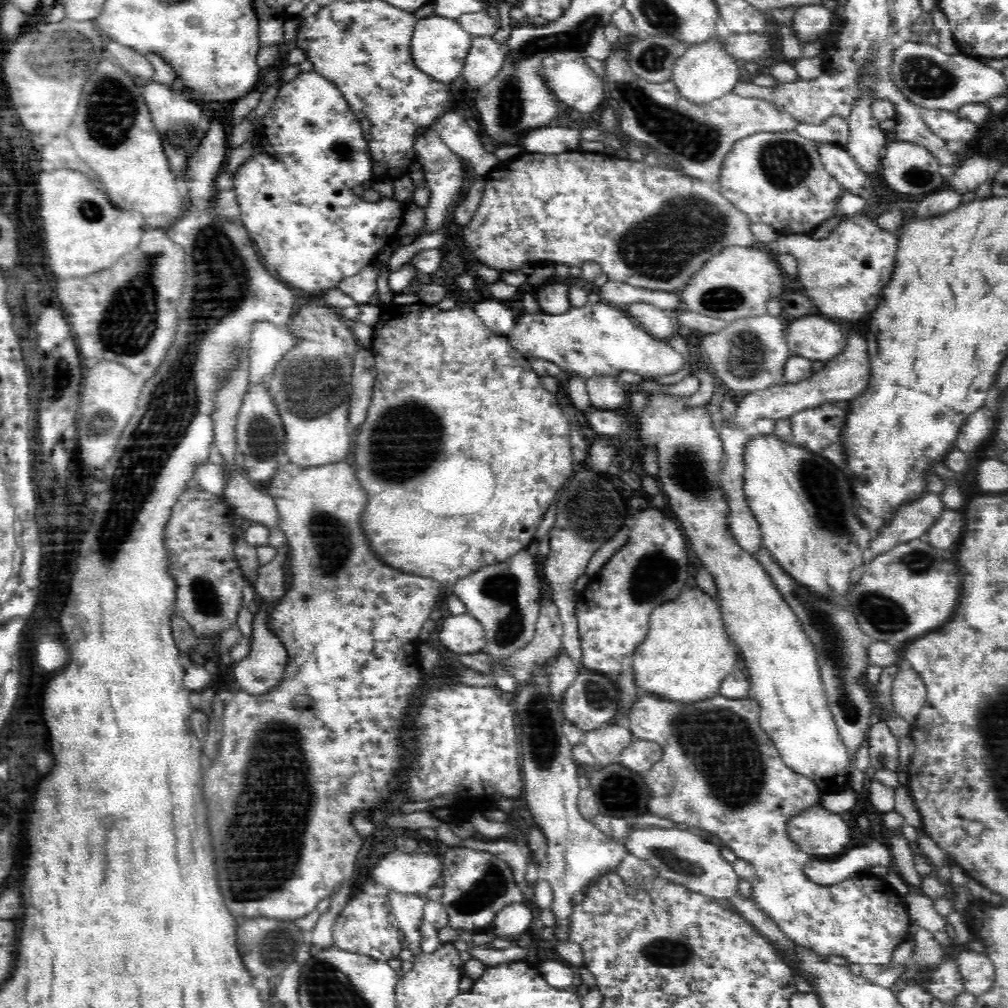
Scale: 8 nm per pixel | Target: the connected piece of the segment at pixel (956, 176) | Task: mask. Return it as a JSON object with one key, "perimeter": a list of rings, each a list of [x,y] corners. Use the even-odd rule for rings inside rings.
{"perimeter":[[[966,158],[958,163],[954,174],[948,179],[947,188],[954,194],[970,194],[978,190],[980,184],[986,182],[986,170],[988,170],[988,159]]]}

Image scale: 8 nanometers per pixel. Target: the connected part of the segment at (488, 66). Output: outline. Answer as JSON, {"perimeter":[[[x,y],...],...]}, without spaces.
{"perimeter":[[[478,35],[470,39],[463,74],[466,74],[474,89],[479,89],[498,74],[504,62],[504,46],[490,35]]]}

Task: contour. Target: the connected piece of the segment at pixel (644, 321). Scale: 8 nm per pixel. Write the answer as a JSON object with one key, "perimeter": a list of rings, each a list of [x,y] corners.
{"perimeter":[[[633,302],[624,309],[658,339],[667,340],[679,330],[674,319],[668,316],[667,310],[662,310],[650,302]]]}

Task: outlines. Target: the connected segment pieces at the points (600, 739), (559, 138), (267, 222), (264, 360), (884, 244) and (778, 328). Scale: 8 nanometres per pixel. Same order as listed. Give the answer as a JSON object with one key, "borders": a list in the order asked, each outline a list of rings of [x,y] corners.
{"borders":[[[[607,725],[592,732],[586,732],[586,746],[592,749],[597,766],[618,763],[620,755],[633,741],[633,734],[620,725]]],[[[550,127],[526,134],[521,144],[534,154],[562,154],[577,150],[579,142],[582,142],[582,129]]],[[[262,154],[262,156],[254,158],[248,164],[240,166],[234,179],[234,189],[236,189],[236,194],[238,195],[239,215],[244,221],[246,229],[249,230],[250,238],[253,239],[266,269],[274,270],[280,276],[280,282],[290,284],[290,286],[294,286],[298,290],[308,290],[311,293],[318,292],[318,290],[338,289],[338,284],[344,278],[360,274],[369,265],[370,261],[378,257],[390,241],[397,238],[403,213],[402,204],[390,198],[385,198],[385,201],[381,202],[364,201],[362,197],[352,192],[350,186],[330,186],[330,182],[322,174],[312,174],[312,172],[314,170],[306,170],[306,166],[282,166],[282,162],[276,162],[276,158],[273,156]]],[[[260,324],[252,332],[252,354],[247,366],[249,388],[266,384],[275,364],[291,347],[293,340],[287,336],[285,326],[274,328],[269,324]]],[[[862,214],[850,215],[841,223],[824,239],[808,238],[806,235],[788,235],[783,236],[776,244],[764,244],[764,248],[772,254],[788,252],[796,257],[796,276],[802,282],[804,290],[808,292],[806,296],[809,302],[812,302],[816,308],[820,308],[822,314],[828,314],[830,318],[844,318],[844,320],[867,318],[877,305],[882,289],[894,272],[898,235],[880,231],[876,227],[876,222],[866,220],[865,215]]],[[[769,314],[756,318],[739,319],[730,322],[726,330],[718,334],[702,336],[699,345],[707,355],[710,369],[716,380],[731,394],[734,392],[754,392],[768,390],[772,385],[785,382],[784,370],[791,354],[785,343],[785,328],[782,318]]]]}

